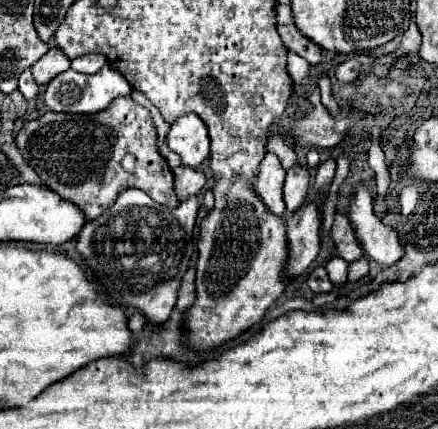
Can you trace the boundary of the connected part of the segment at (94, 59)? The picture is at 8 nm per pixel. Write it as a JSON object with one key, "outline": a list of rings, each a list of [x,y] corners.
{"outline":[[[89,54],[89,56],[79,56],[75,60],[71,60],[71,68],[83,74],[93,74],[99,72],[105,64],[105,58],[101,54]]]}

